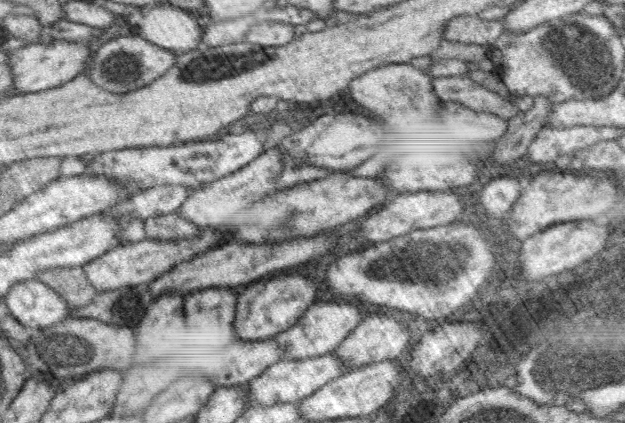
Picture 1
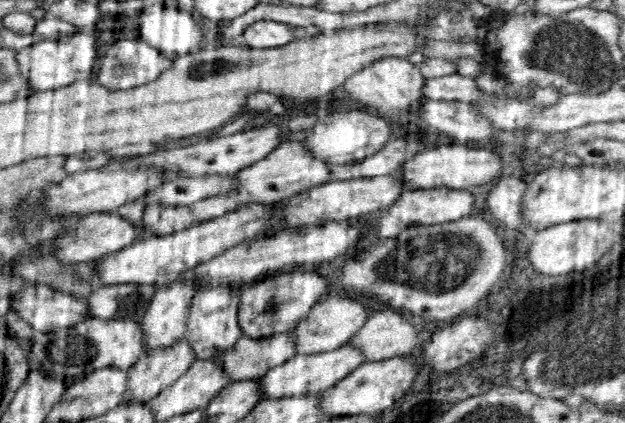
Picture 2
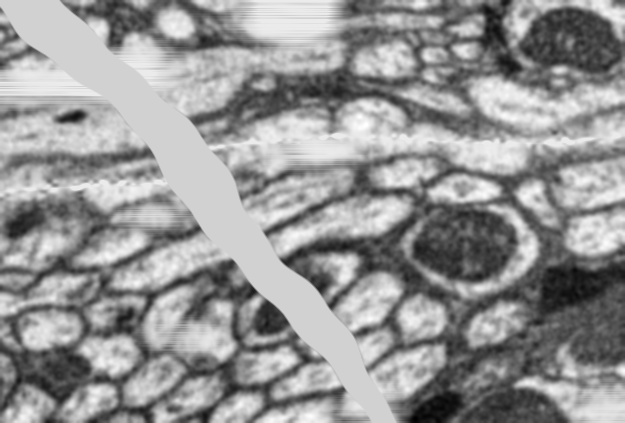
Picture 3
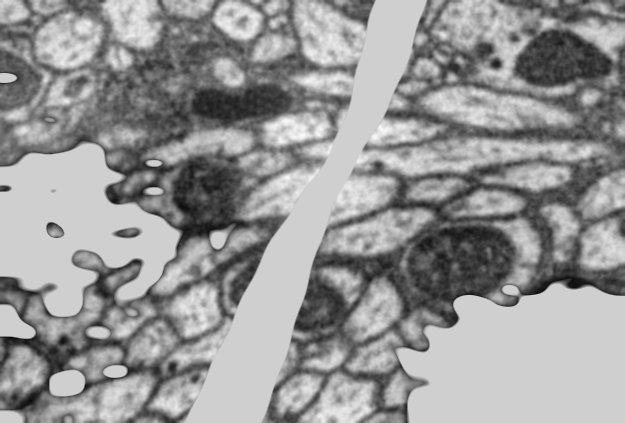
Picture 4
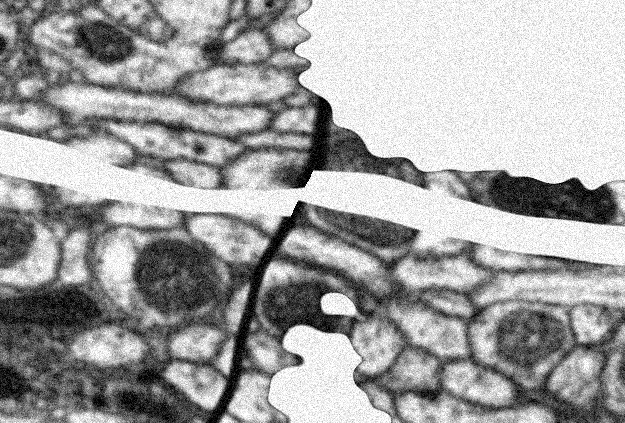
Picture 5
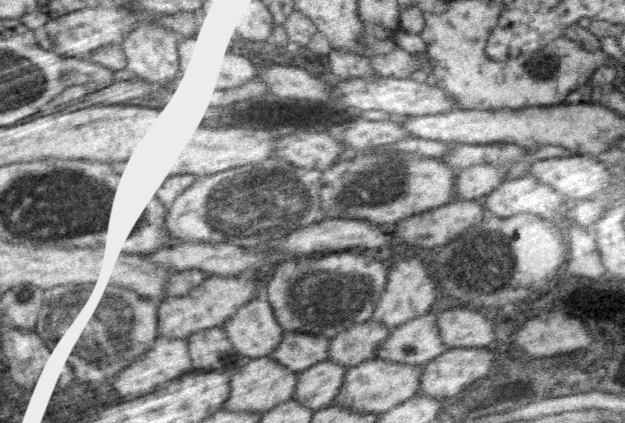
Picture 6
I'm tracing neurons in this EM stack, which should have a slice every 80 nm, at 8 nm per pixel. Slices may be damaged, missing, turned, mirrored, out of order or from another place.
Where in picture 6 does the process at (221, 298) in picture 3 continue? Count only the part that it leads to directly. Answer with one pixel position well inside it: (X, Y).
(255, 332)

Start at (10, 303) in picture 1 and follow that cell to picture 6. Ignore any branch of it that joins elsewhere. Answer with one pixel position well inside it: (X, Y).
(98, 330)

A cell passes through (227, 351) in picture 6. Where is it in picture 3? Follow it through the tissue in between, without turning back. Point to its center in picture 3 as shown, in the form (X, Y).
(159, 373)

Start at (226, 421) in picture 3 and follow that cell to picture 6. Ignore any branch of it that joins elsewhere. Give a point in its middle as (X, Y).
(318, 387)

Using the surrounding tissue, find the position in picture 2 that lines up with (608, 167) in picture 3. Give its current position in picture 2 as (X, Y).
(597, 171)

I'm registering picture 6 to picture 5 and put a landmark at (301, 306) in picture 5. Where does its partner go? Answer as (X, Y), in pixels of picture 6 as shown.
(320, 296)

